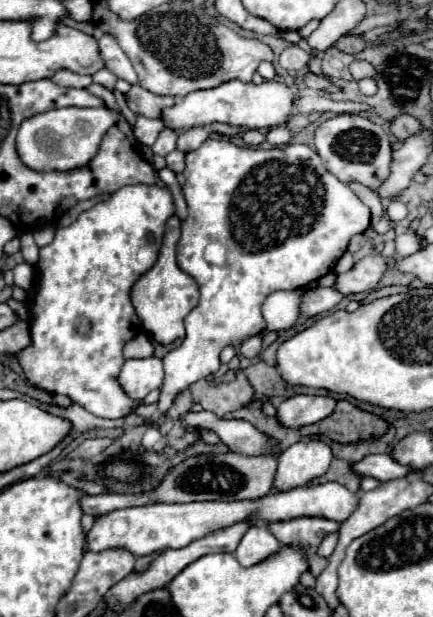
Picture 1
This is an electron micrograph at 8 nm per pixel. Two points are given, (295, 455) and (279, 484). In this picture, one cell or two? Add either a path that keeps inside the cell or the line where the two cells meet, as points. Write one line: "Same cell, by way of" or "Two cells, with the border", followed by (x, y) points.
Same cell, by way of (292, 469)

